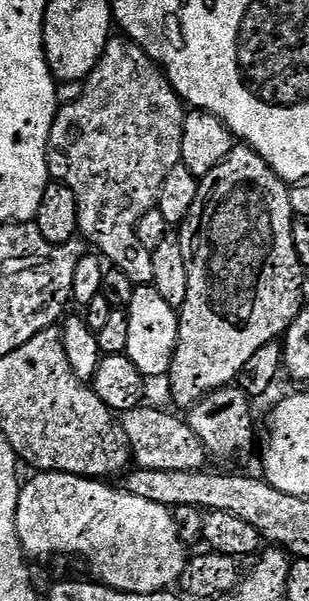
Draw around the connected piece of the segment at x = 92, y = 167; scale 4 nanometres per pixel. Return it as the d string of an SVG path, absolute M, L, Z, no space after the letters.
M112 36L108 40L103 55L81 89L79 98L73 99L68 106L58 107L53 120L47 145L48 175L73 188L73 196L77 196L79 234L88 243L91 241L96 246L94 249L114 269L125 272L136 286L150 286L153 280L152 251L141 244L137 227L145 212L156 209L165 176L183 161L181 132L185 103L171 87L161 67L126 36Z

